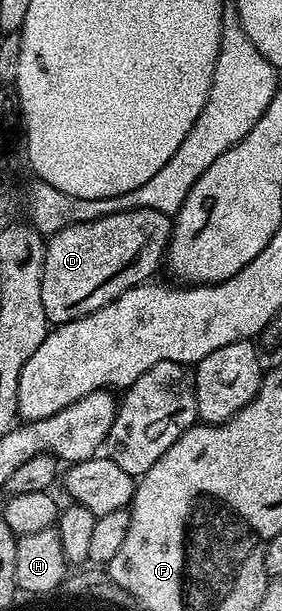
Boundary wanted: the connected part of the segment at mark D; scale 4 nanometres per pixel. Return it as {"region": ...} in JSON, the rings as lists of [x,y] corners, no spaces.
{"region":[[[133,209],[56,231],[56,235],[46,241],[42,264],[40,299],[44,299],[47,322],[62,325],[96,311],[99,302],[90,301],[90,297],[96,296],[117,273],[124,272],[141,253],[146,257],[165,258],[171,228],[171,214],[151,209]]]}

